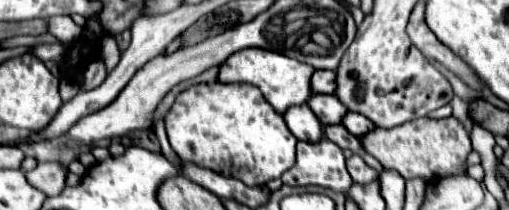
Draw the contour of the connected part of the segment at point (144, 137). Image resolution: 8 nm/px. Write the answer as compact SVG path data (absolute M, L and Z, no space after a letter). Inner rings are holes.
M138 129L138 131L126 133L126 135L120 137L118 141L120 141L124 147L132 147L132 145L136 145L136 147L144 147L144 149L154 151L154 153L162 153L162 149L160 149L160 141L158 141L158 137L154 135L152 129Z

